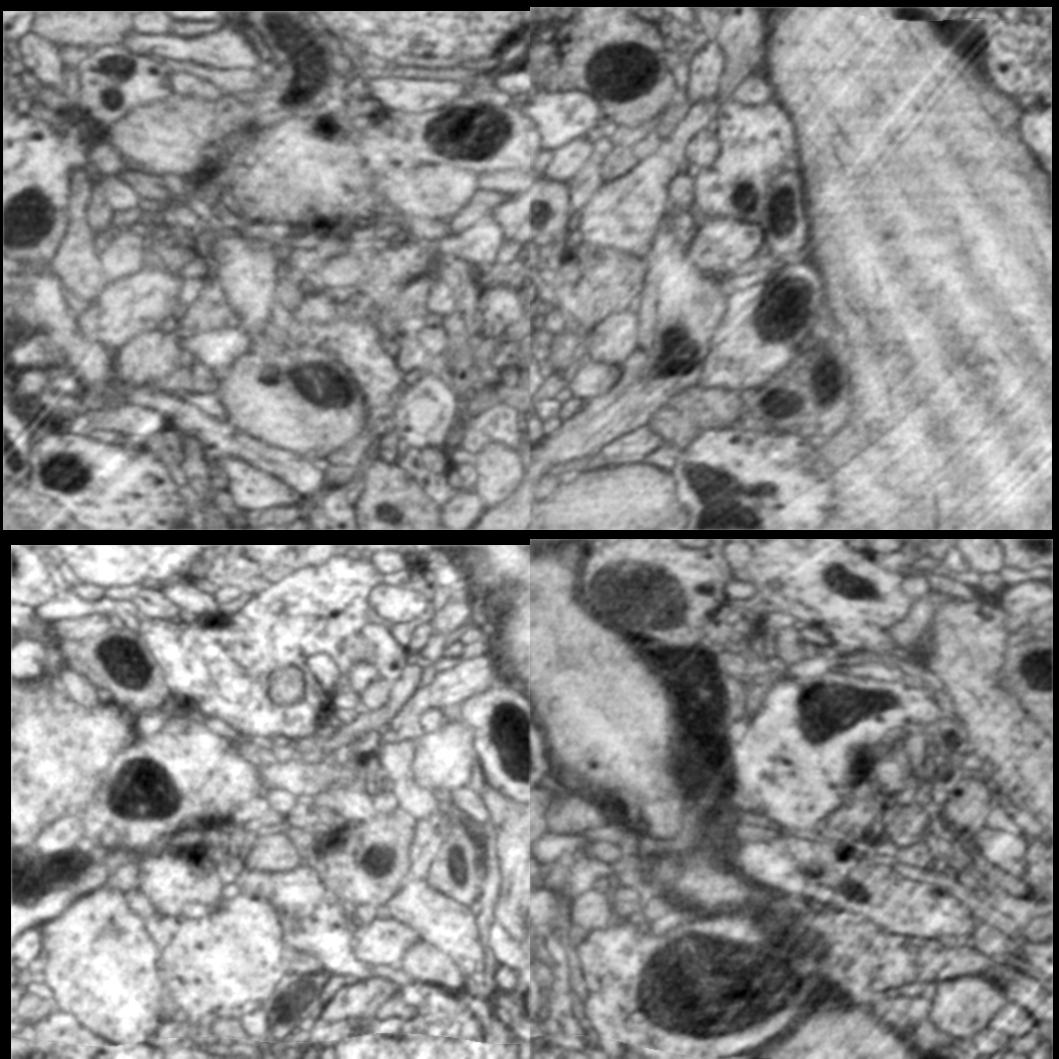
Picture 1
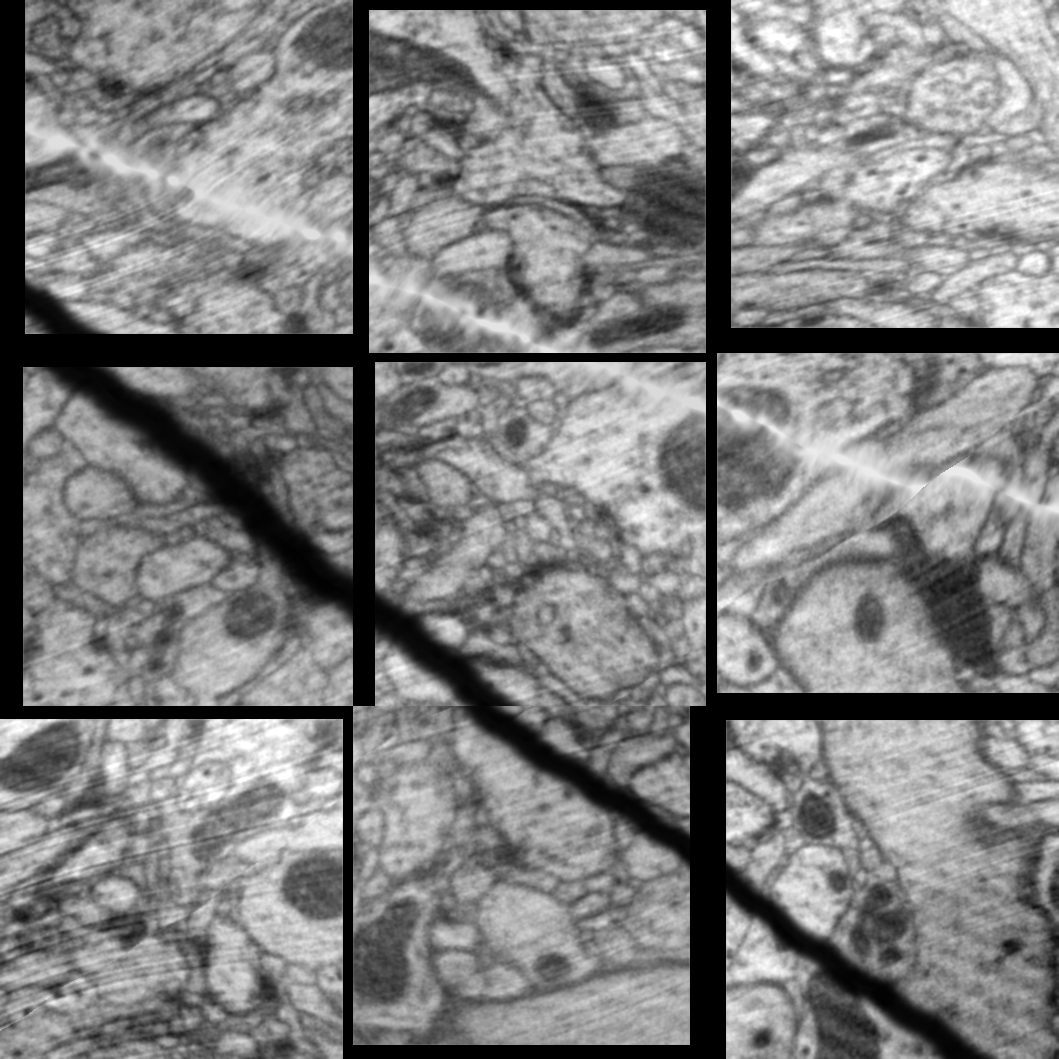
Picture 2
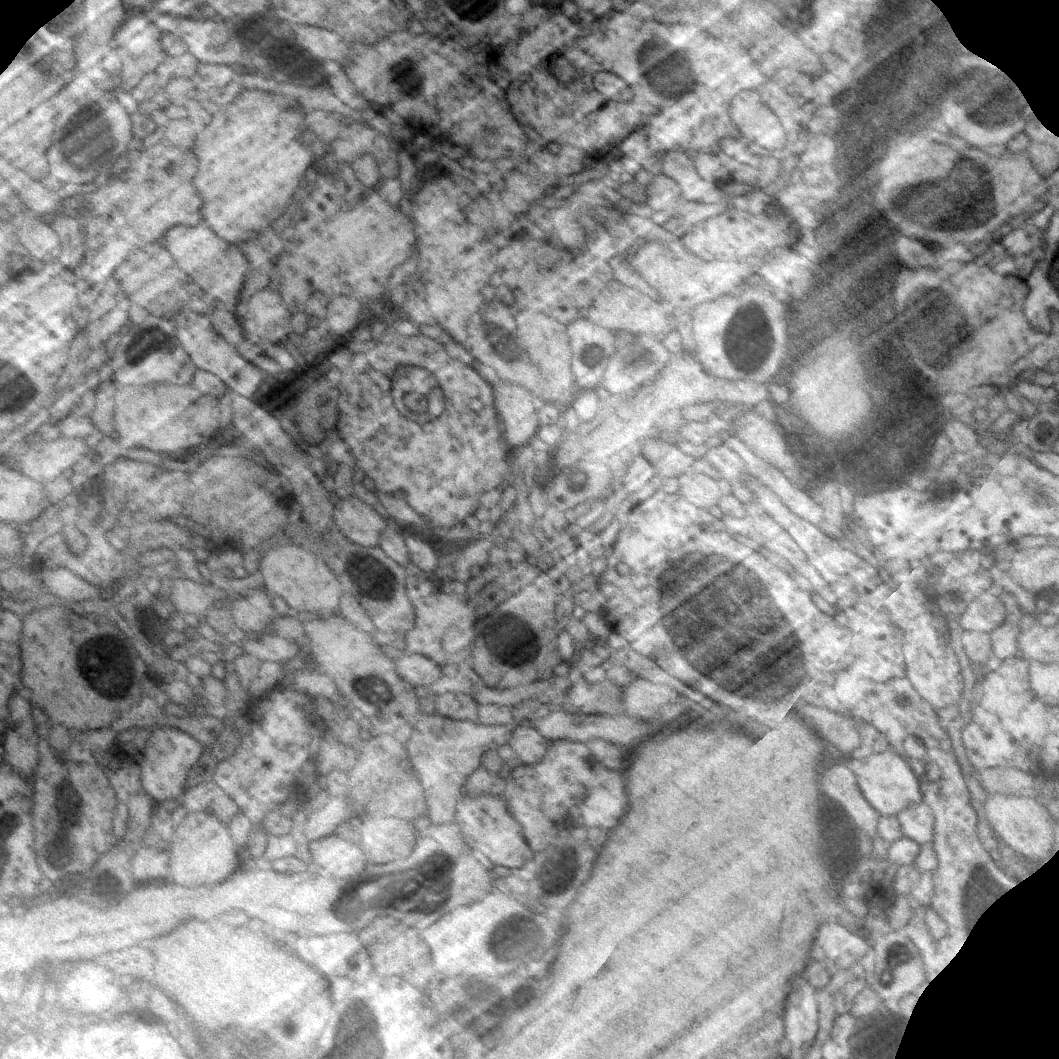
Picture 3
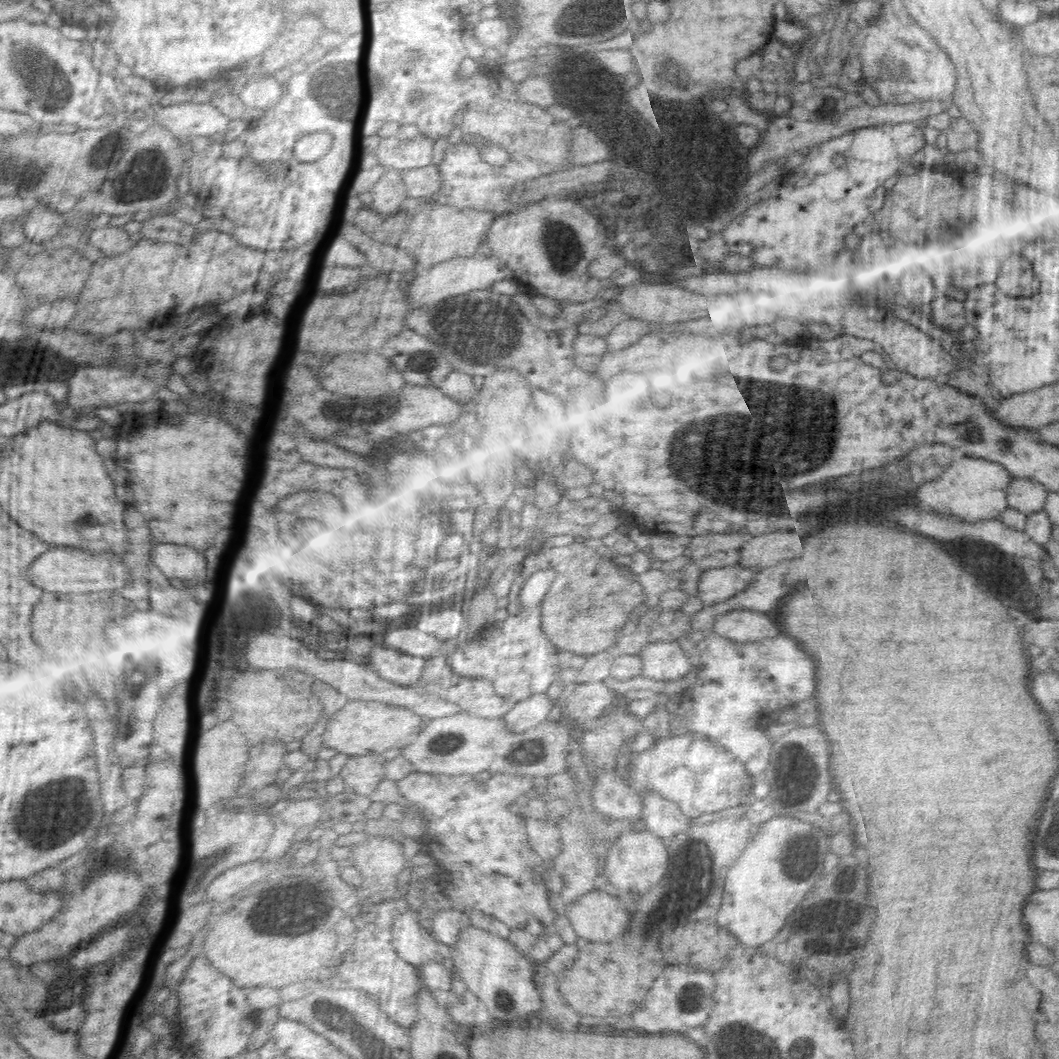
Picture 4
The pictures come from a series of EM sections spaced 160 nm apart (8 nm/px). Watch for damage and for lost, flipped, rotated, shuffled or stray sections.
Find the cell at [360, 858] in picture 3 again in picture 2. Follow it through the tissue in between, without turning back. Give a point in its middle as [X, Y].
[655, 851]

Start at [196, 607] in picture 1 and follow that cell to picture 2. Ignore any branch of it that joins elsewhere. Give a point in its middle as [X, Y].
[251, 70]

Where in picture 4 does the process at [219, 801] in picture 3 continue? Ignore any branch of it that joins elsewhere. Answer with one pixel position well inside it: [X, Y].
[450, 922]

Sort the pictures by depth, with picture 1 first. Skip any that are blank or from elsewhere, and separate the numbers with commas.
1, 3, 4, 2

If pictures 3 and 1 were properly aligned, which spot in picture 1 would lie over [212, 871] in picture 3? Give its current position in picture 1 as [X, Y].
[518, 468]

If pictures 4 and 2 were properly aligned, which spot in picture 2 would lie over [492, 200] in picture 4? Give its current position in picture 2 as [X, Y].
[494, 188]

